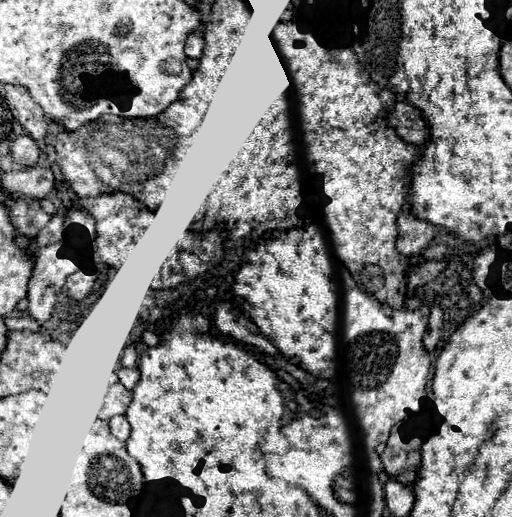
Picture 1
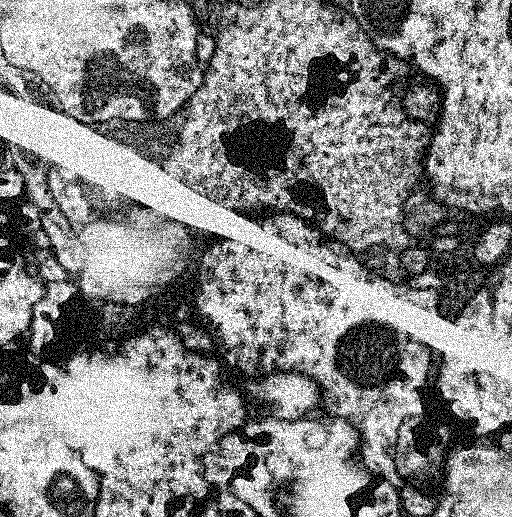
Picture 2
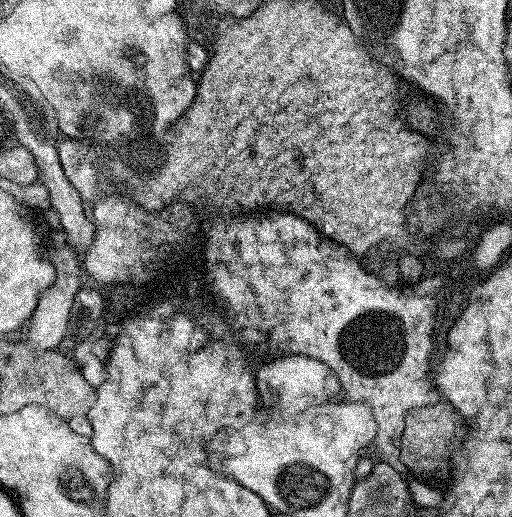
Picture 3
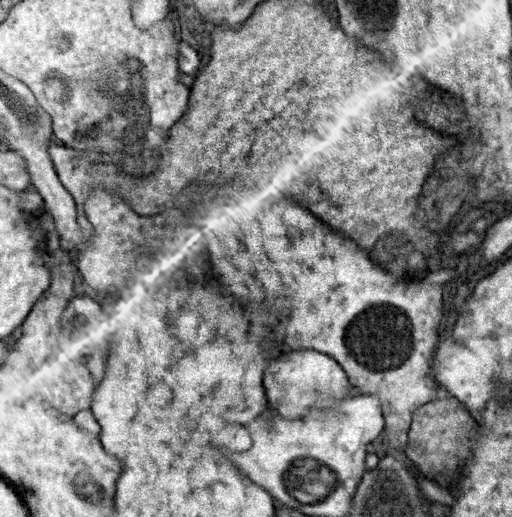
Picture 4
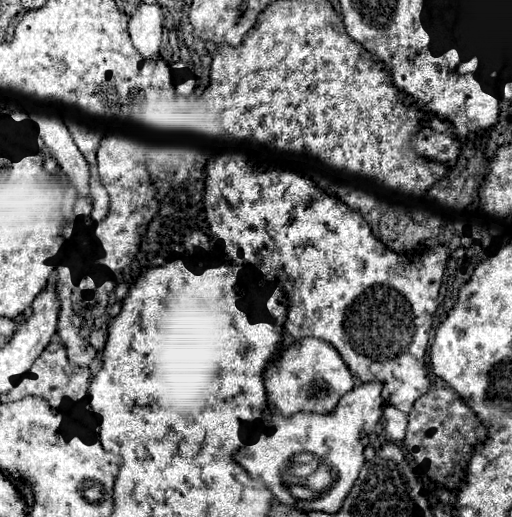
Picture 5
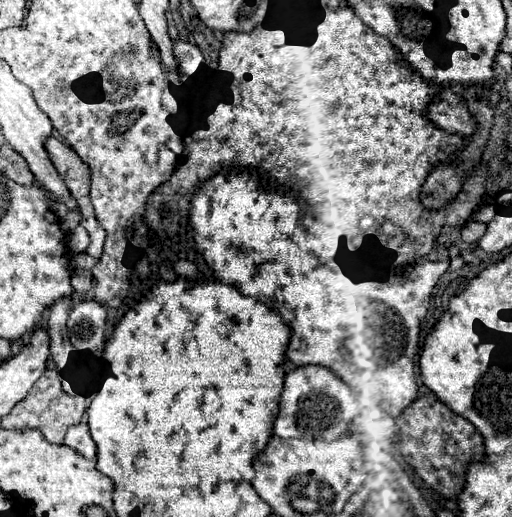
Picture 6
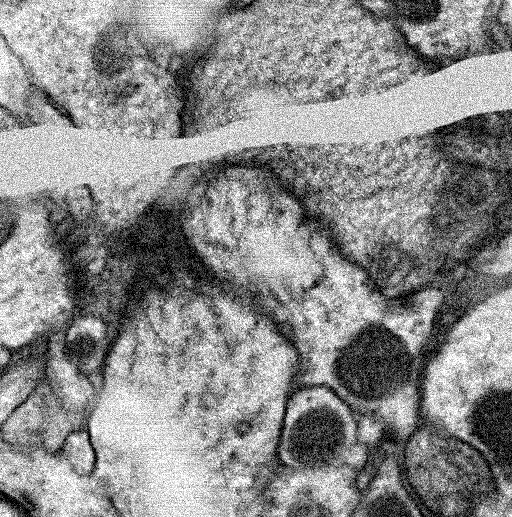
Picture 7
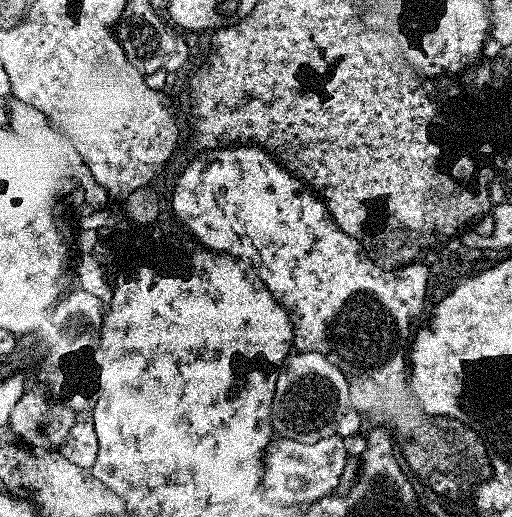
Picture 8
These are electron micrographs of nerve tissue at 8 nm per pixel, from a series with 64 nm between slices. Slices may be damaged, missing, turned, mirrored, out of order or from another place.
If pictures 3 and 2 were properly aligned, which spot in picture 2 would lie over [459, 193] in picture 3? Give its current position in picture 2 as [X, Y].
[463, 185]

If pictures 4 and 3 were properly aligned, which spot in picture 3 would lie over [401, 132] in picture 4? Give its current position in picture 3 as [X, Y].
[395, 137]

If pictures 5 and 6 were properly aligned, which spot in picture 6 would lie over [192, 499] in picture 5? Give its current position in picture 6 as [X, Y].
[192, 512]

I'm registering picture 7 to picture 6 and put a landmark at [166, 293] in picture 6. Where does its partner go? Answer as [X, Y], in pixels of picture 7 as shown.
[167, 307]

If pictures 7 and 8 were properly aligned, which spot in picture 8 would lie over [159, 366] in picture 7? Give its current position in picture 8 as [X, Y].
[151, 337]

